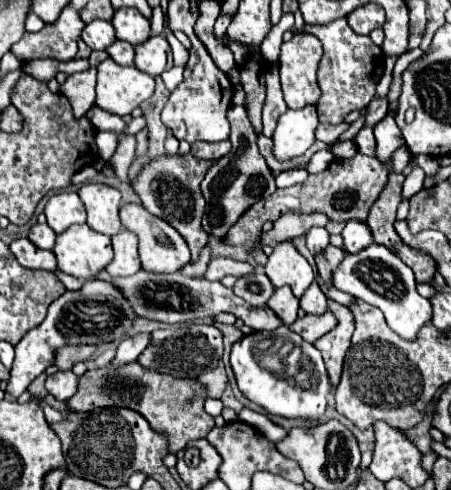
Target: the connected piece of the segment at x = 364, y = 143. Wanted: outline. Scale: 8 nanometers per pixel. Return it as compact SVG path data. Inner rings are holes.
M364 126L356 138L354 138L356 146L358 146L358 152L366 154L366 156L374 156L376 154L376 142L374 142L374 134L372 134L372 128Z

